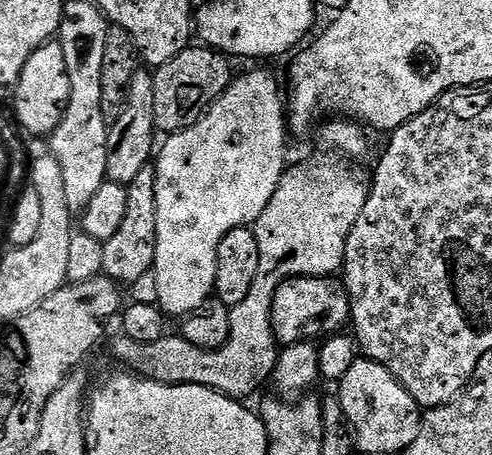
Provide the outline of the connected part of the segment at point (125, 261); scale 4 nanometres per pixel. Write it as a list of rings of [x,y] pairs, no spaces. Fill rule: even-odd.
[[[149,164],[134,176],[128,185],[126,216],[118,227],[118,232],[104,242],[102,268],[108,278],[121,284],[131,284],[142,276],[153,273],[156,264],[156,245],[158,244],[158,200],[156,199],[156,167]]]

